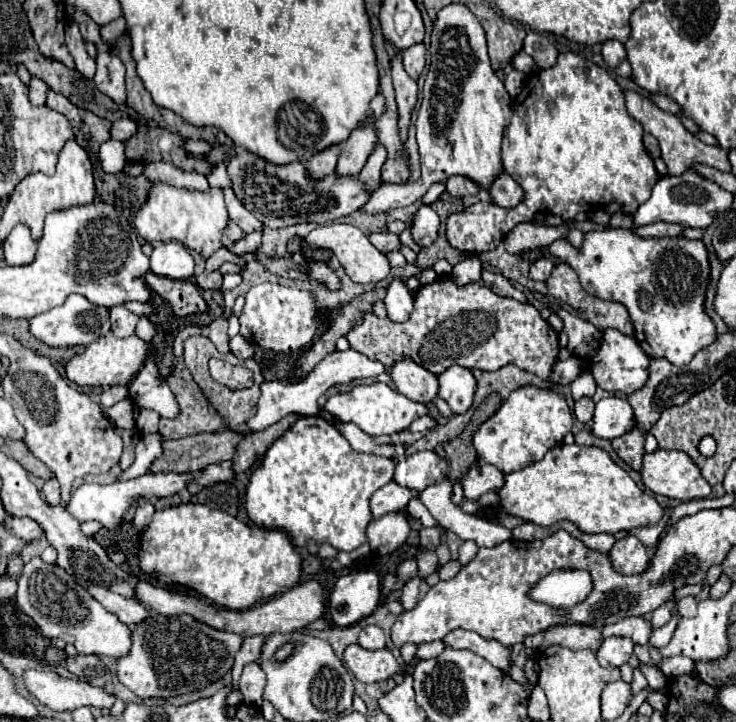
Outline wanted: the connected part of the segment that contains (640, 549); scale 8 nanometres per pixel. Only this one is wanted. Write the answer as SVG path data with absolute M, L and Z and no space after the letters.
M628 535L620 541L616 541L614 547L608 551L608 557L610 557L614 571L618 571L622 575L644 573L650 563L648 549L634 535Z

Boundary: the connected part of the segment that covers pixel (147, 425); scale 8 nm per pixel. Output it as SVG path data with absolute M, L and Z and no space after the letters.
M142 409L140 417L138 417L138 429L142 433L156 433L158 431L158 421L160 421L160 415L156 411Z

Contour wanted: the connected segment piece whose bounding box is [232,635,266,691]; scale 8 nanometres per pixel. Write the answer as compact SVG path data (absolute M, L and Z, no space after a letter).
M254 635L254 637L246 637L244 639L244 645L242 645L242 649L236 655L236 665L232 669L232 689L234 691L238 691L238 679L240 679L240 673L242 673L244 665L258 661L264 641L266 641L264 635Z

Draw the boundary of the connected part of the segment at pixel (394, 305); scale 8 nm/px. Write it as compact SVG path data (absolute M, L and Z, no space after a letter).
M394 279L392 285L388 287L388 293L386 293L386 299L384 299L388 319L394 321L394 323L404 323L412 313L412 303L414 303L412 295L410 295L408 287L404 285L404 281Z

